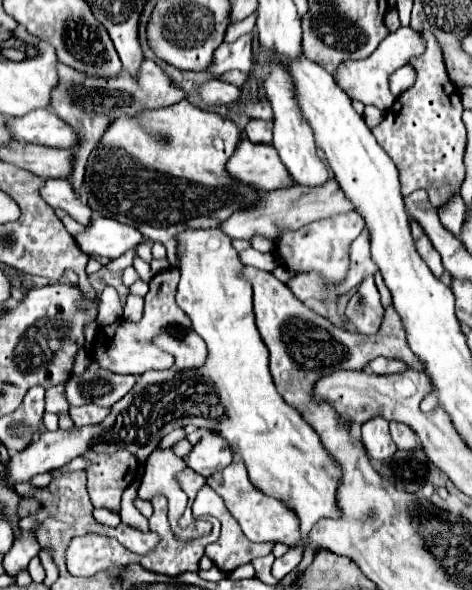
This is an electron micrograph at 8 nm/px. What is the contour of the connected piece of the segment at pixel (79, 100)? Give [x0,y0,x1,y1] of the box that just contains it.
[52,59,186,191]

